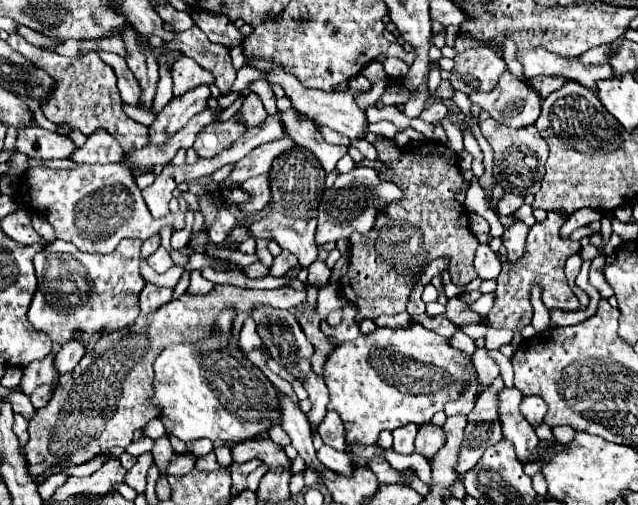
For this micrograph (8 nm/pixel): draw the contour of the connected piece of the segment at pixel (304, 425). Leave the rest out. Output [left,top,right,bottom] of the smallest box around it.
[278,392,336,480]

